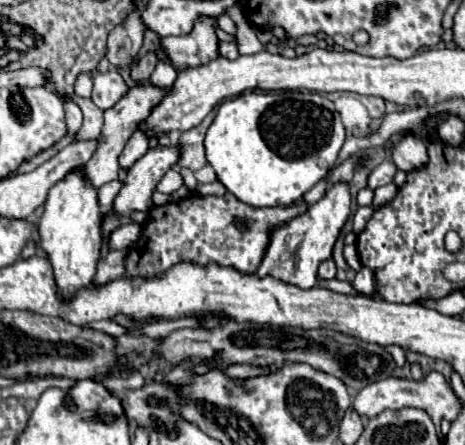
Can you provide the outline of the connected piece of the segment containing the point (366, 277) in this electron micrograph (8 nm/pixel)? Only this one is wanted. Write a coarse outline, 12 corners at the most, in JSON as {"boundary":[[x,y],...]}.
{"boundary":[[361,268],[353,286],[363,294],[375,292],[375,274],[371,268]]}

